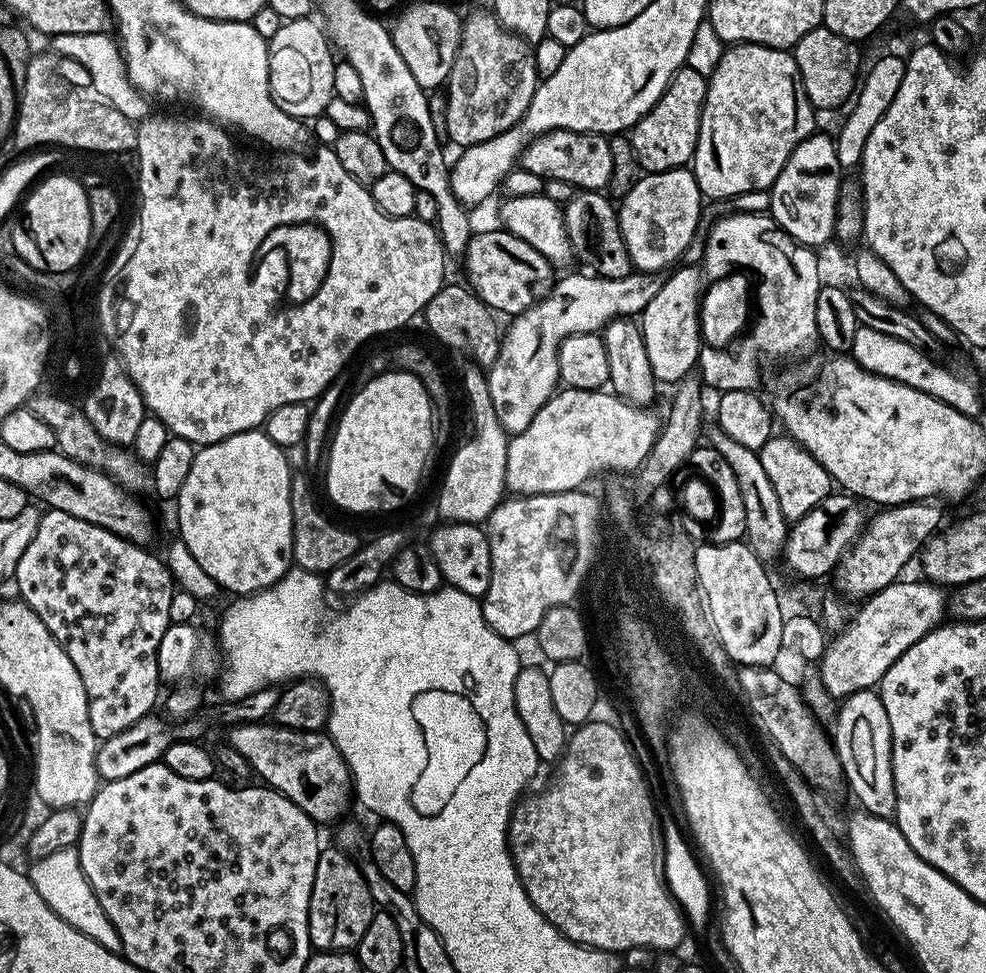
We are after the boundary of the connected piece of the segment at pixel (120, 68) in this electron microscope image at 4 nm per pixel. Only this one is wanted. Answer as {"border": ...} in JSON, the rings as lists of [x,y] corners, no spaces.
{"border":[[[99,32],[98,34],[58,34],[51,37],[51,51],[57,57],[63,58],[65,61],[73,60],[76,64],[84,67],[84,72],[88,75],[87,83],[92,83],[91,91],[95,93],[99,99],[105,104],[114,106],[114,110],[118,110],[118,114],[126,114],[126,118],[130,118],[133,122],[139,122],[148,119],[150,115],[149,97],[143,92],[137,90],[134,82],[130,82],[128,71],[124,65],[124,56],[120,53],[120,46],[115,35],[108,32]]]}

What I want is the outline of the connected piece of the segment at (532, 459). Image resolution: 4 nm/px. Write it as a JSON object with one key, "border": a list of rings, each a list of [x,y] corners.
{"border":[[[561,387],[534,414],[534,422],[509,439],[507,491],[518,496],[575,492],[600,471],[635,473],[653,451],[662,427],[661,415],[652,410],[629,404],[608,390]]]}

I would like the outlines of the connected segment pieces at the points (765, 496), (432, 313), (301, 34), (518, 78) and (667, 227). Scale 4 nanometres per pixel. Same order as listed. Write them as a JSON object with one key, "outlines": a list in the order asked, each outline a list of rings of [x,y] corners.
{"outlines":[[[[717,431],[715,435],[714,447],[718,450],[718,454],[722,454],[722,458],[726,458],[730,470],[734,470],[734,478],[738,482],[738,490],[742,494],[742,507],[746,510],[744,536],[747,544],[754,550],[754,554],[759,560],[779,561],[784,544],[788,540],[790,522],[782,514],[782,505],[778,503],[778,494],[774,494],[774,485],[770,483],[770,477],[766,475],[766,470],[762,466],[759,451],[739,445],[724,432]]],[[[445,283],[444,287],[438,290],[438,294],[430,298],[422,313],[422,320],[428,323],[429,330],[446,347],[453,348],[456,352],[469,352],[472,355],[471,363],[487,370],[492,367],[500,353],[502,328],[496,325],[497,313],[489,308],[471,287],[461,284]]],[[[311,17],[284,22],[269,41],[270,86],[272,100],[290,114],[303,120],[320,117],[335,95],[334,66],[336,56],[325,29]]],[[[491,10],[463,17],[458,54],[446,81],[448,110],[442,116],[449,138],[461,149],[510,130],[524,117],[538,83],[532,50],[528,41],[502,27]]],[[[691,167],[671,168],[665,172],[649,172],[641,175],[638,183],[624,195],[618,204],[622,238],[635,271],[664,274],[683,261],[684,251],[688,249],[692,240],[697,239],[699,233],[696,231],[700,228],[700,203],[702,203],[700,187]]]]}

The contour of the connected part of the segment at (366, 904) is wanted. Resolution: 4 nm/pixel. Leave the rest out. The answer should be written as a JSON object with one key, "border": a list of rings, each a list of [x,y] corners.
{"border":[[[331,847],[321,851],[318,870],[314,870],[306,931],[316,952],[347,952],[356,949],[362,934],[366,934],[366,926],[370,926],[370,918],[378,909],[356,861],[339,847]]]}

